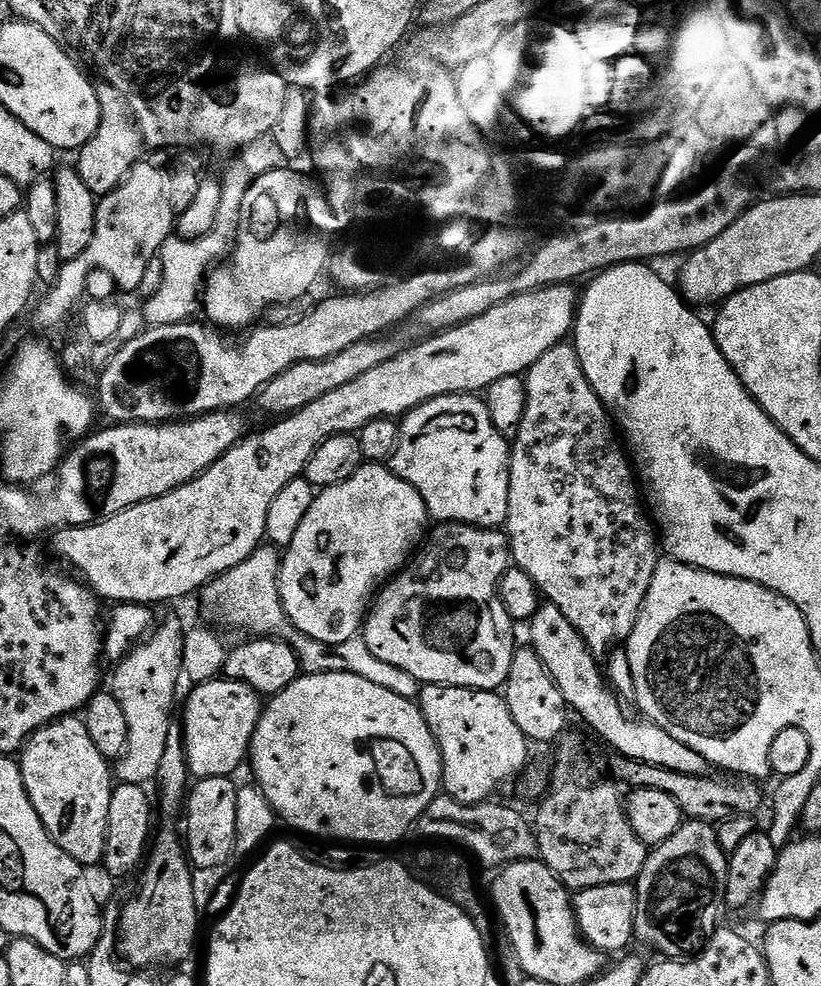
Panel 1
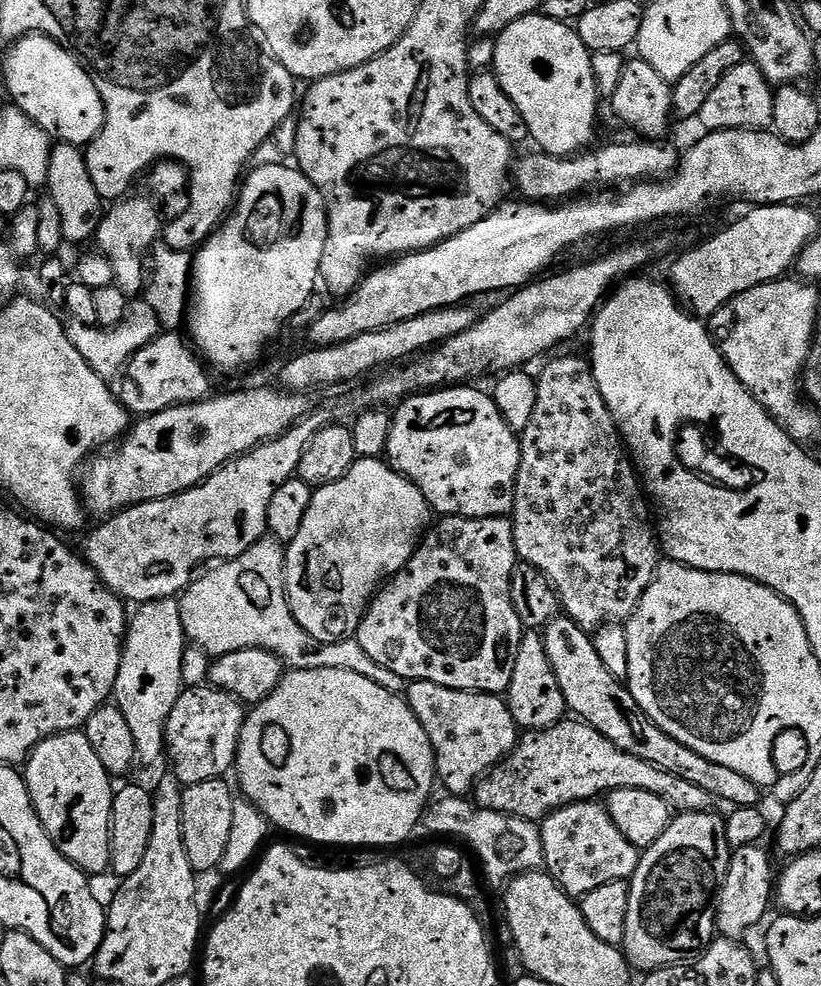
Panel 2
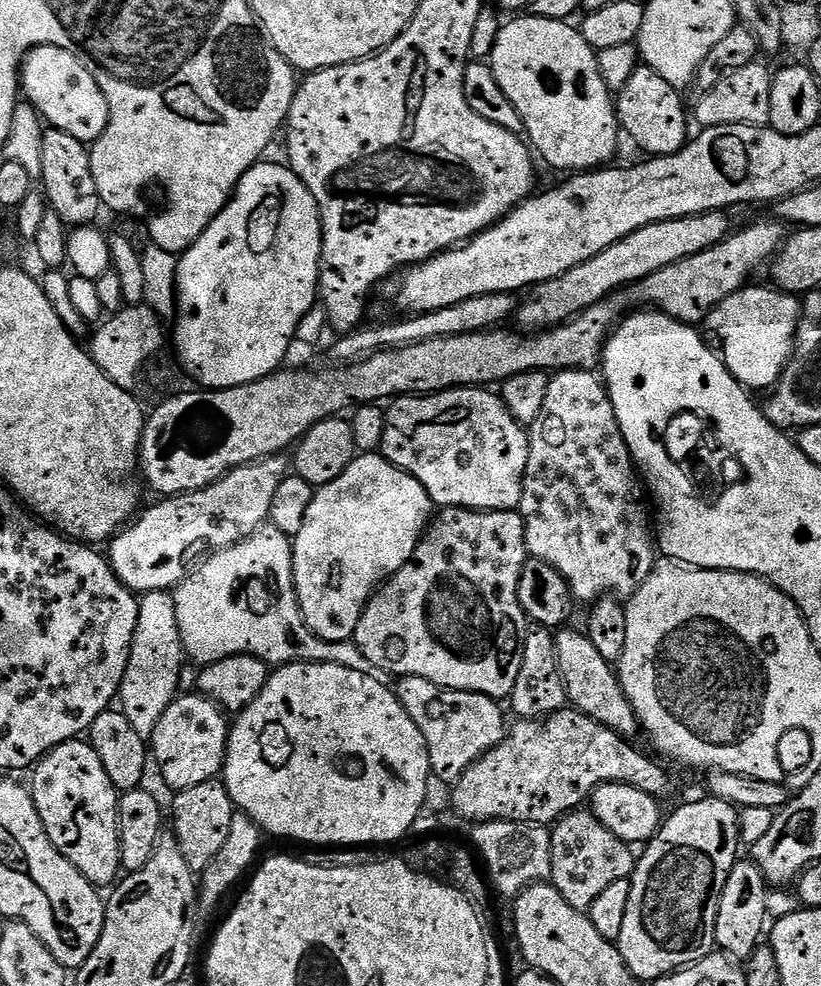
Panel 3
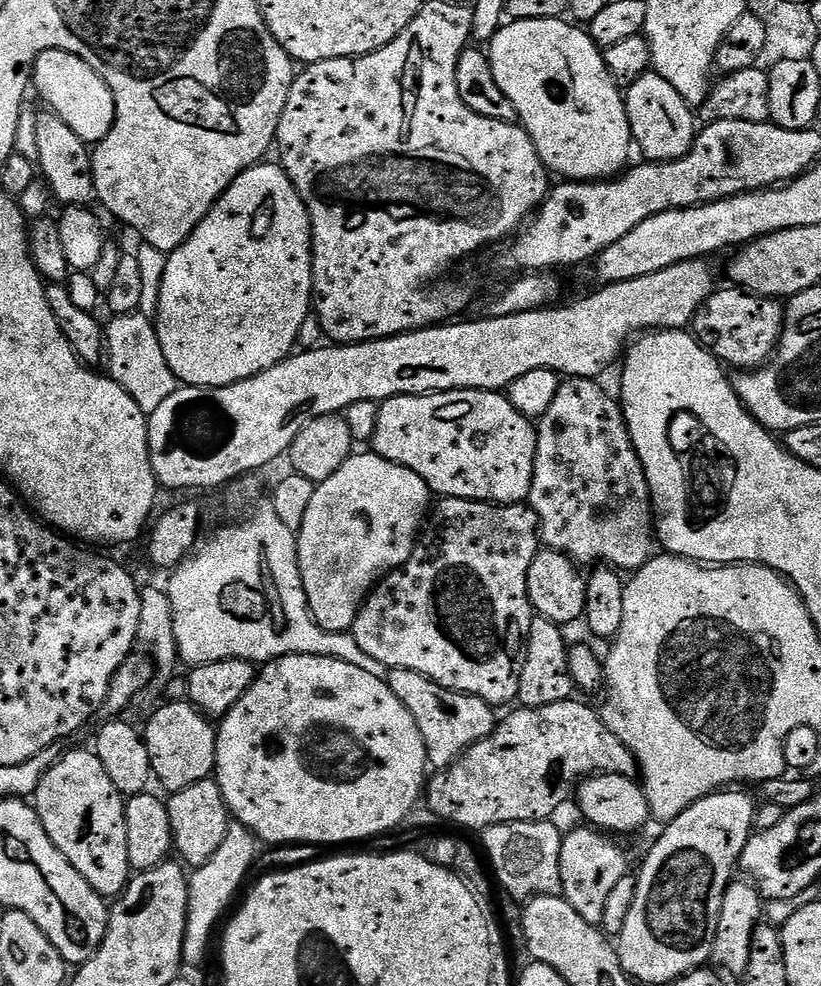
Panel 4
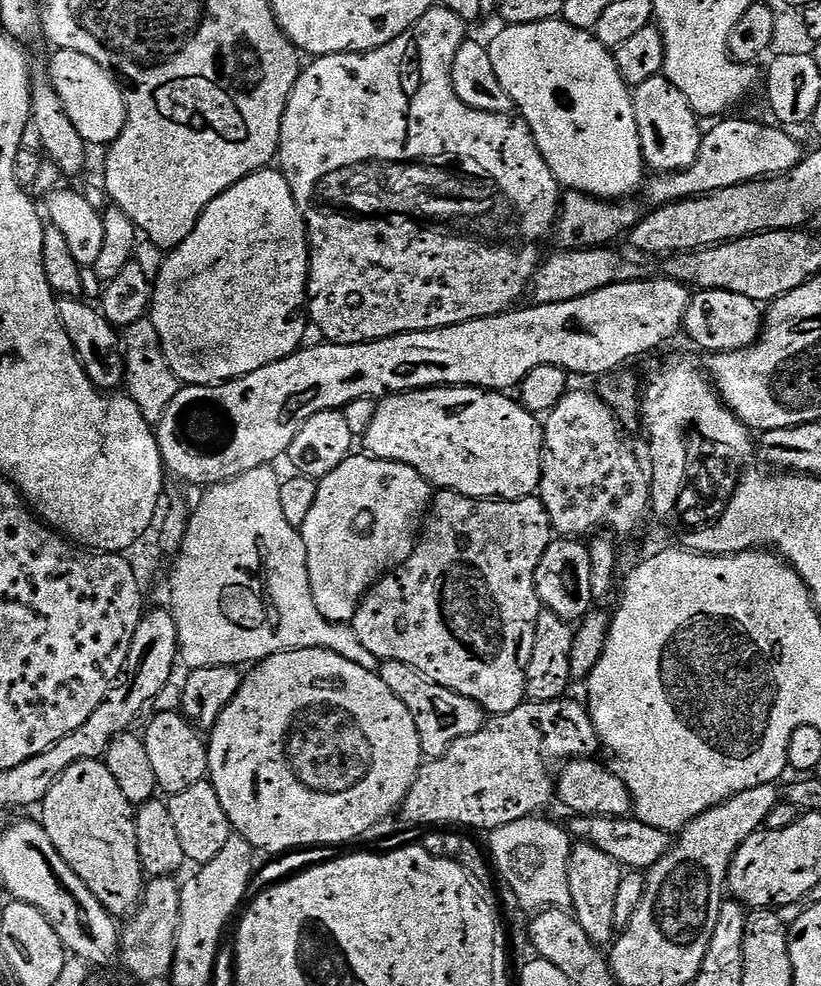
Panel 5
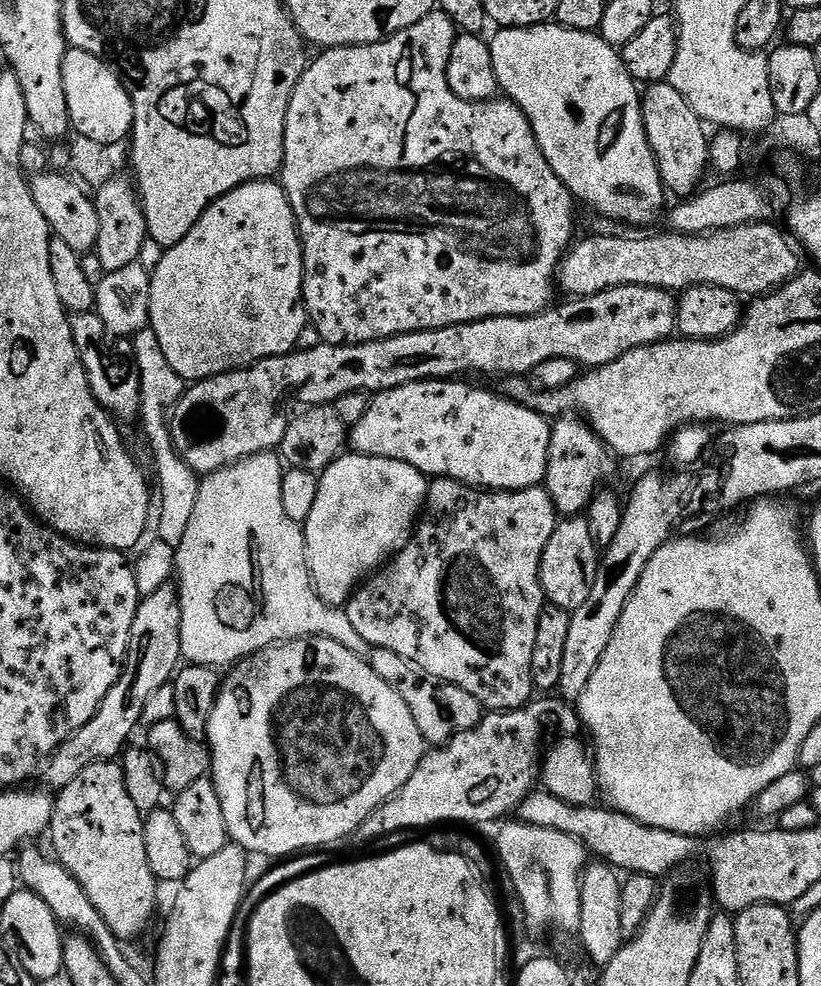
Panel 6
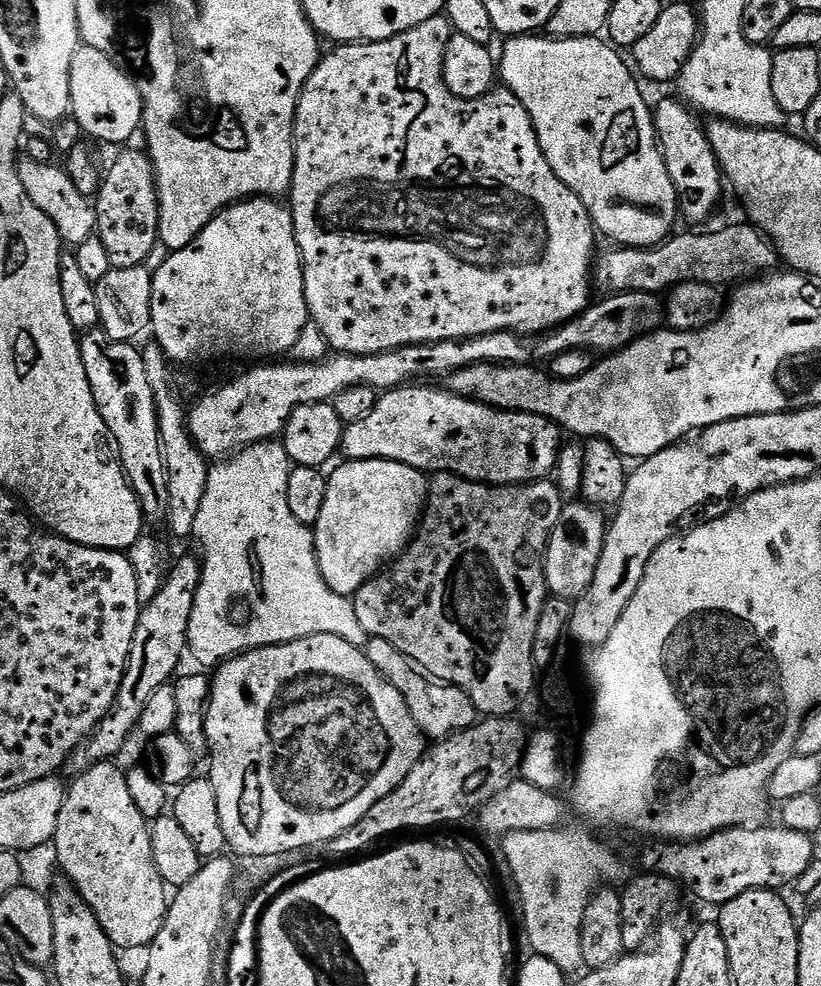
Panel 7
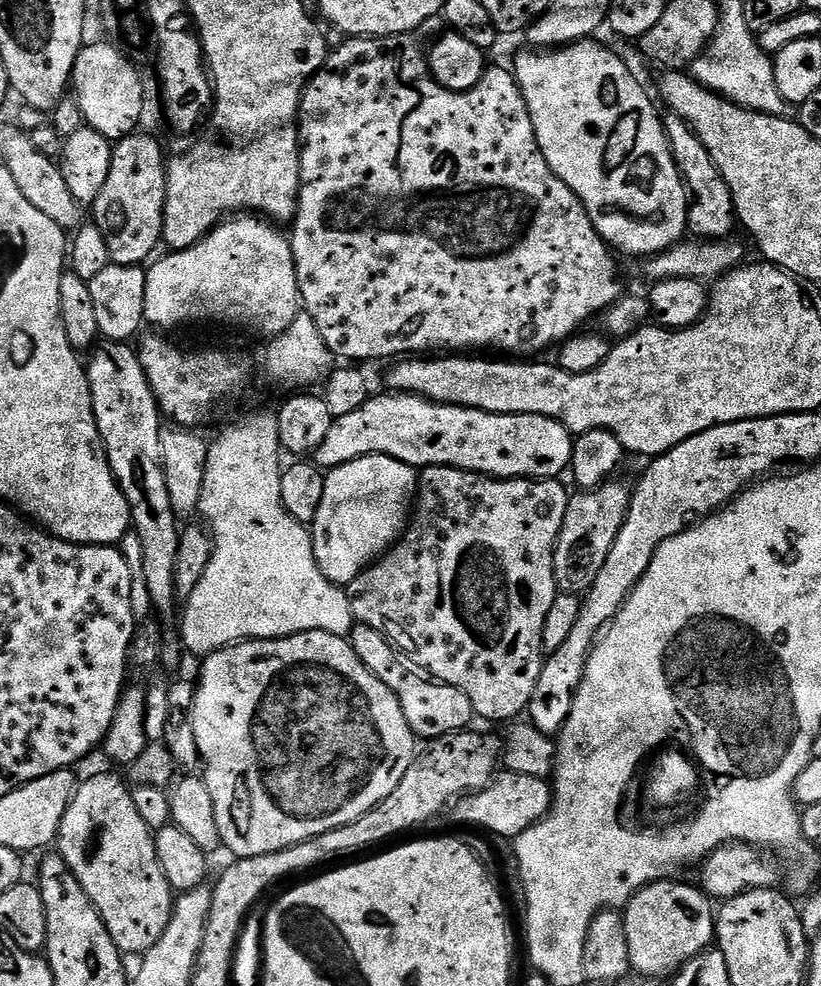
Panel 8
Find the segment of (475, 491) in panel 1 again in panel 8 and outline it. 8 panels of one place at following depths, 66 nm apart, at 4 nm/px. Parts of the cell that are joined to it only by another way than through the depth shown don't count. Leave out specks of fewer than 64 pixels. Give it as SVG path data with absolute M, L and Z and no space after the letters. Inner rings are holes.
M392 392L388 396L373 395L358 410L350 414L342 414L333 419L329 432L326 434L326 442L318 446L314 453L314 460L321 469L331 470L342 466L346 462L354 462L363 456L389 456L398 462L406 462L411 468L423 470L434 466L446 466L447 468L461 468L467 472L477 472L483 476L494 476L497 480L551 480L560 478L569 471L572 463L572 441L573 433L569 432L566 426L562 426L557 420L551 420L545 416L503 416L497 412L483 412L477 408L459 408L453 404L435 404L433 400L428 400L425 396L416 396L413 392Z

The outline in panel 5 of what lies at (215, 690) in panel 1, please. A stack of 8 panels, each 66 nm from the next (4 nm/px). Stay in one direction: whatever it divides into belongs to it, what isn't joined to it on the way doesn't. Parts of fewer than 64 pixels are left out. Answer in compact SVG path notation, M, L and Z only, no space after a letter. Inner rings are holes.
M179 711L157 712L152 718L142 729L142 735L146 754L154 769L157 789L168 796L182 794L182 790L194 786L194 782L202 782L208 776L208 741L201 729L195 728Z

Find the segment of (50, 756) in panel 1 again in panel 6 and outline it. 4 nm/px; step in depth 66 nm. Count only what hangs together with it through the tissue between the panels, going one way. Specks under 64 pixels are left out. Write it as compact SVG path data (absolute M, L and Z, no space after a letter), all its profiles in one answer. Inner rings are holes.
M119 763L86 766L86 770L82 770L68 786L59 789L52 806L51 836L52 844L56 847L55 859L80 883L86 898L90 898L94 910L102 914L106 926L116 935L117 940L127 942L142 935L156 912L158 881L146 858L144 816L138 806L134 806L130 794L126 794L124 769Z

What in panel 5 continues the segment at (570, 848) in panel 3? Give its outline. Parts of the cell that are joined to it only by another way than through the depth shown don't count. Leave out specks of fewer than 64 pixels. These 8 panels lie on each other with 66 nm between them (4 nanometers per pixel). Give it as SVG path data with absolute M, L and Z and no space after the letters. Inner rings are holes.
M583 842L572 845L572 857L568 867L568 881L570 882L570 905L576 921L586 930L590 942L601 946L608 946L618 935L618 925L614 918L614 906L618 899L618 886L622 886L625 869L610 854L598 850Z

